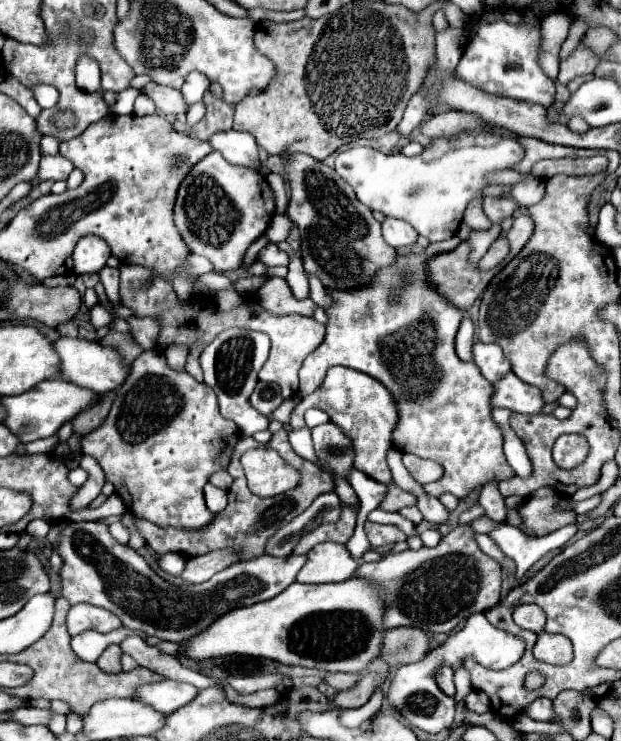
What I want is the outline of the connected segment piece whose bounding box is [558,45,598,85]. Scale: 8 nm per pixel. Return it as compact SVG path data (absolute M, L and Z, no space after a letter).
M578 45L578 49L564 61L560 63L560 73L558 73L558 81L562 85L568 85L572 79L580 77L580 75L590 75L596 67L598 59L594 55L590 55L584 45Z

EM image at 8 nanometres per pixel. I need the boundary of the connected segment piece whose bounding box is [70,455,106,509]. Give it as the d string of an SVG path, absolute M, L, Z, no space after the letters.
M82 455L80 459L80 467L86 469L90 473L90 479L79 488L76 495L70 501L72 509L87 507L90 503L102 493L102 487L106 483L106 477L102 473L102 467L98 465L98 461L90 455Z

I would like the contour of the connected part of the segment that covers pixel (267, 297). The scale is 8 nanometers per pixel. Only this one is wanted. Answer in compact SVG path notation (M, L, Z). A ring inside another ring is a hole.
M268 277L264 281L264 285L258 289L256 299L266 309L270 309L272 313L278 313L278 315L286 315L286 311L292 311L292 313L312 317L316 311L316 303L312 299L304 299L304 301L294 299L286 279L280 279L280 277Z

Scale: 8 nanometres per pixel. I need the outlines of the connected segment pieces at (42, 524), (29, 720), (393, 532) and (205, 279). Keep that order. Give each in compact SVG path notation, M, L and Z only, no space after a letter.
M30 521L26 527L26 533L36 537L36 539L44 539L50 531L50 523L48 521Z
M18 707L14 711L8 713L8 719L10 721L16 721L16 723L22 723L22 725L48 725L48 719L50 719L50 709L34 709L34 707Z
M367 521L365 531L366 535L368 535L368 541L370 541L370 545L374 549L406 539L406 535L396 525L376 525L376 523Z
M212 271L212 273L206 273L206 275L202 275L200 277L200 281L208 287L208 289L224 289L224 287L228 287L232 281L226 277L226 275L222 275L222 273L216 273L216 271Z

